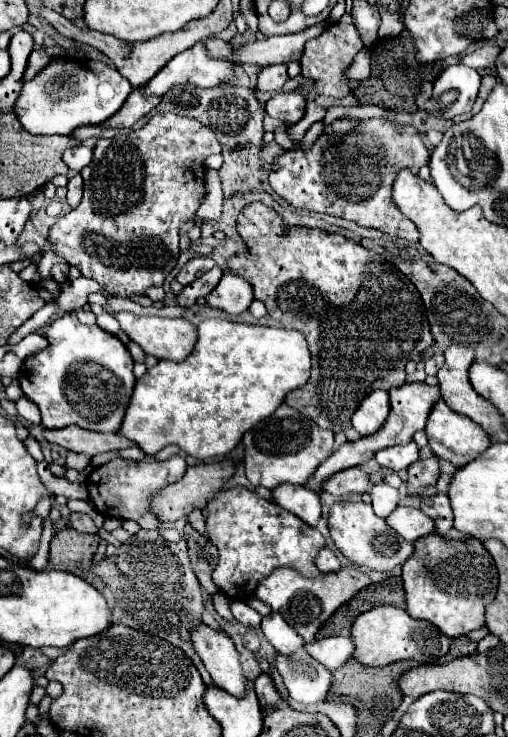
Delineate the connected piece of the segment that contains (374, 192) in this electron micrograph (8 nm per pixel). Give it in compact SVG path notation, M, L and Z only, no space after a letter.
M335 120L307 152L287 150L279 156L273 162L269 184L295 208L341 216L361 226L415 242L419 232L391 202L391 186L397 170L411 168L411 172L417 174L427 162L429 152L411 126L397 130L385 120Z

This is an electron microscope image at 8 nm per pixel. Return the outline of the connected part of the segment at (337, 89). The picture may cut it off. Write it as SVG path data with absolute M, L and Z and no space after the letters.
M337 22L337 24L329 26L323 36L307 42L307 46L303 50L303 58L301 58L301 74L305 78L311 78L317 82L319 94L325 94L331 98L345 98L351 90L347 86L347 80L343 78L343 70L349 68L355 54L361 52L363 48L365 48L365 44L363 44L355 26L345 24L345 22Z

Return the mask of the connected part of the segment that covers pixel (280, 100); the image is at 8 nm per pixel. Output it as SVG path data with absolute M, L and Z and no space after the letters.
M279 92L267 102L267 114L273 118L281 118L287 124L297 124L305 114L305 96L301 92Z

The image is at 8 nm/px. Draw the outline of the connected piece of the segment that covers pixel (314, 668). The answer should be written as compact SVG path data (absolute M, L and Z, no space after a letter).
M299 648L291 656L277 656L275 666L289 690L289 696L299 704L323 702L331 690L333 672L313 660L305 648Z

